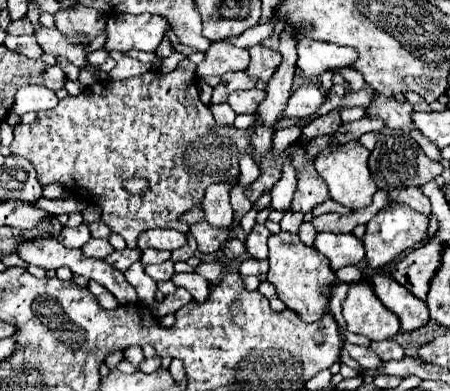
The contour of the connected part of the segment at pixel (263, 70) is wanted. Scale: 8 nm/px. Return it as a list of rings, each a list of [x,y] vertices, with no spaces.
[[[256,44],[256,46],[250,46],[248,52],[250,52],[252,62],[244,72],[250,78],[258,78],[258,82],[256,82],[258,90],[266,90],[266,84],[268,84],[270,76],[274,74],[274,70],[280,64],[278,50],[272,50],[272,48],[266,48],[262,44]]]

